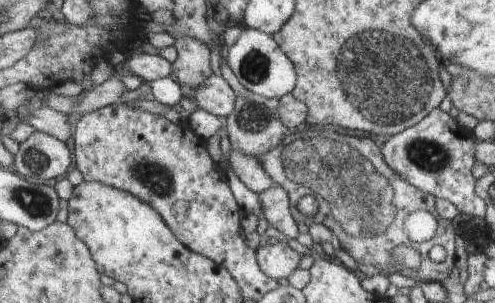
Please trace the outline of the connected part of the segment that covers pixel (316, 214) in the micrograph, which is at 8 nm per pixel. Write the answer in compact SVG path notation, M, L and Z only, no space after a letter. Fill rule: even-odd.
M305 126L305 130L288 134L283 143L275 148L275 150L266 152L260 157L263 168L271 175L276 185L281 185L290 195L291 210L295 212L296 221L301 222L301 226L313 226L317 222L323 222L325 226L333 226L333 230L337 230L337 234L341 234L341 246L345 246L345 242L349 242L349 250L353 250L353 254L357 254L357 258L373 258L373 264L391 264L396 266L401 273L408 275L418 283L425 281L433 282L437 280L437 274L451 274L455 268L455 238L457 231L453 228L453 224L449 219L441 218L436 207L436 196L426 193L401 178L389 166L385 160L384 154L369 154L369 150L357 150L351 144L347 144L345 140L333 138L329 136L329 132L333 132L335 136L339 134L347 134L347 136L359 136L353 138L353 146L373 146L373 142L377 144L377 138L361 137L361 134L349 134L349 130L340 130L338 126ZM421 196L421 208L431 212L437 216L439 220L439 232L437 236L427 242L415 242L410 240L409 230L406 229L406 218L413 214L414 210L399 210L399 208L409 208L409 198L411 198L411 208L413 208L413 198ZM401 243L411 245L423 255L423 264L421 268L407 268L407 266L399 265L394 262L393 250ZM433 248L441 248L445 250L446 256L442 262L435 262L431 258L431 250Z

